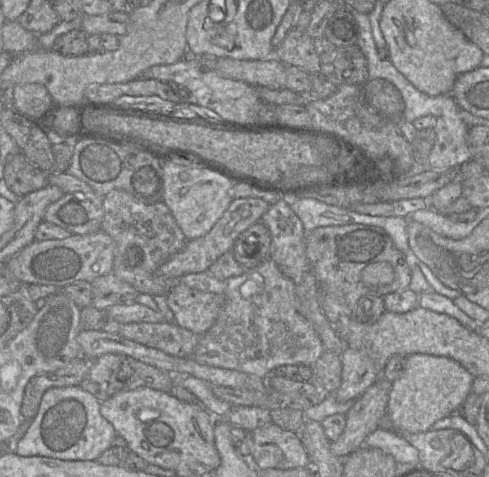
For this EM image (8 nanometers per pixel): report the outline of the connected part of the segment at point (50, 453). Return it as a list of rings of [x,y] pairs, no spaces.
[[[80,386],[55,387],[41,399],[36,416],[15,453],[22,457],[43,456],[60,460],[96,460],[117,436],[113,425],[100,413],[101,402]]]

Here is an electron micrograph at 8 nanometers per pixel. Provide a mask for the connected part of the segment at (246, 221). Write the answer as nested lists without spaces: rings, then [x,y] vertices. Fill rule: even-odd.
[[[260,197],[234,198],[208,233],[199,238],[187,240],[180,251],[157,268],[156,275],[180,279],[189,273],[207,271],[222,254],[232,250],[235,240],[243,231],[261,221],[270,205],[268,201]]]

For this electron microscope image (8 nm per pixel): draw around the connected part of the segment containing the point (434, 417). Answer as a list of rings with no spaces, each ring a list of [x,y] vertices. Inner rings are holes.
[[[422,353],[408,355],[405,371],[390,386],[388,421],[399,432],[426,432],[438,420],[457,412],[472,392],[473,380],[469,371],[449,357]]]

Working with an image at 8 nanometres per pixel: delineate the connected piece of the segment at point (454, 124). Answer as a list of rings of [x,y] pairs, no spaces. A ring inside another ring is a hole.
[[[459,118],[436,119],[436,140],[428,157],[431,170],[444,171],[451,167],[460,167],[471,159],[466,143],[467,130],[468,125]]]

